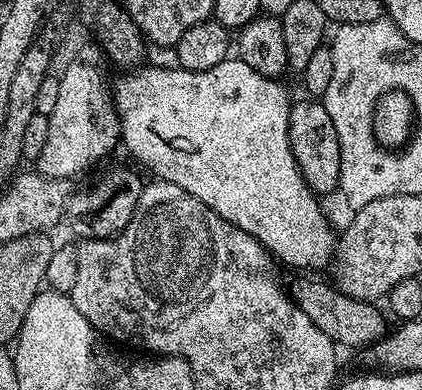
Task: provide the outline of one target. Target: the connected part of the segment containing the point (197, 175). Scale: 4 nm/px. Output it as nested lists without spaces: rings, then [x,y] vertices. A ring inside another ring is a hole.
[[[229,57],[222,61],[222,65],[214,65],[214,69],[205,71],[186,71],[172,67],[148,67],[141,66],[139,69],[129,70],[112,87],[112,99],[116,103],[116,112],[120,118],[120,133],[122,136],[123,150],[128,150],[138,162],[144,167],[149,167],[153,171],[156,179],[164,179],[168,183],[178,185],[186,189],[202,205],[214,209],[218,217],[222,217],[230,225],[250,233],[262,246],[269,251],[281,264],[285,263],[288,267],[309,267],[309,272],[316,273],[319,267],[327,268],[334,258],[336,244],[338,242],[337,232],[332,232],[332,227],[328,224],[328,219],[324,216],[324,211],[320,208],[321,200],[315,191],[311,191],[298,169],[294,159],[294,153],[290,149],[290,109],[293,100],[288,99],[288,91],[280,84],[279,78],[271,79],[265,75],[259,75],[250,65],[246,65],[238,57]]]

